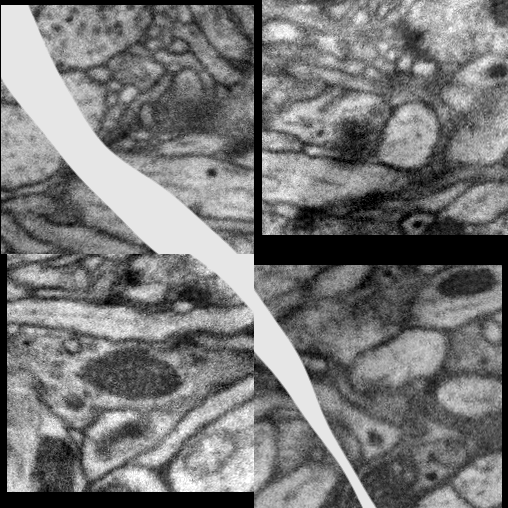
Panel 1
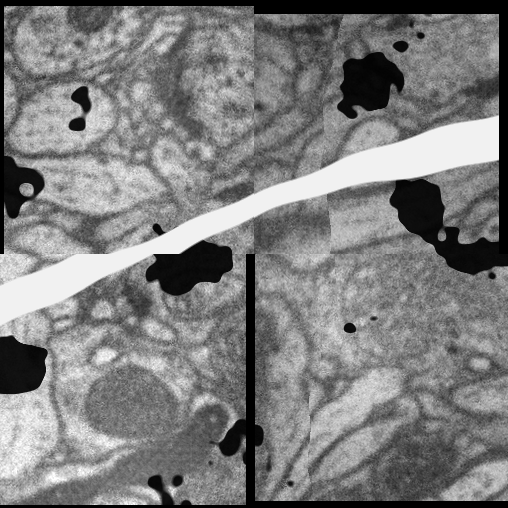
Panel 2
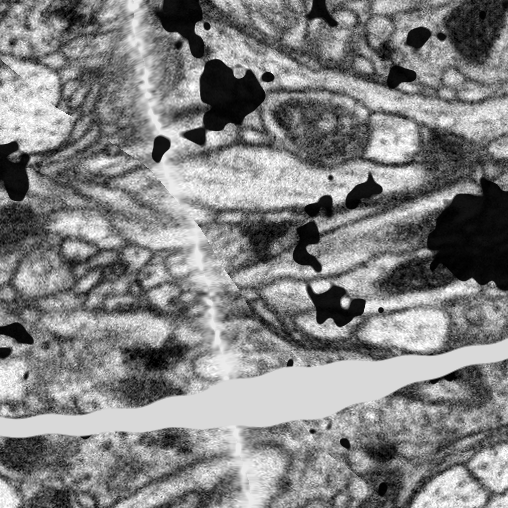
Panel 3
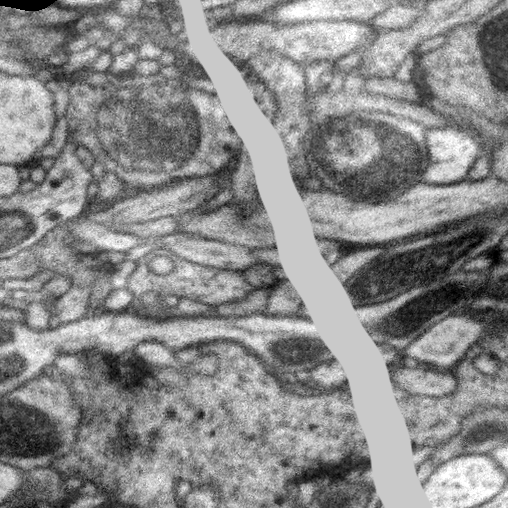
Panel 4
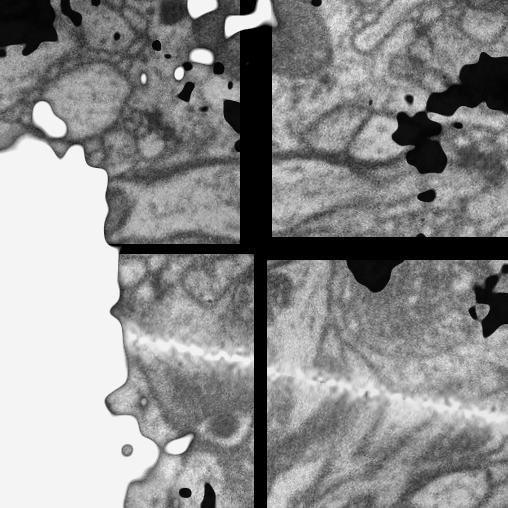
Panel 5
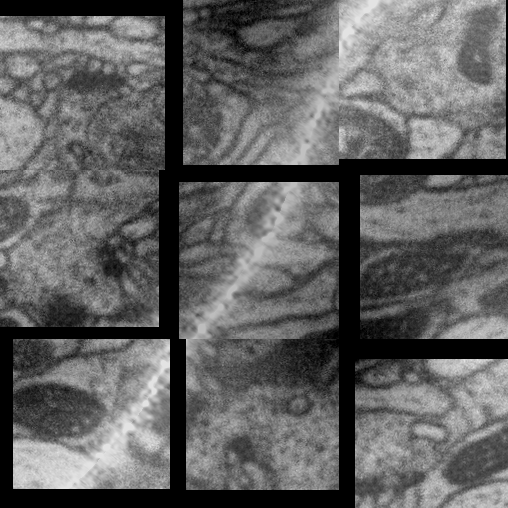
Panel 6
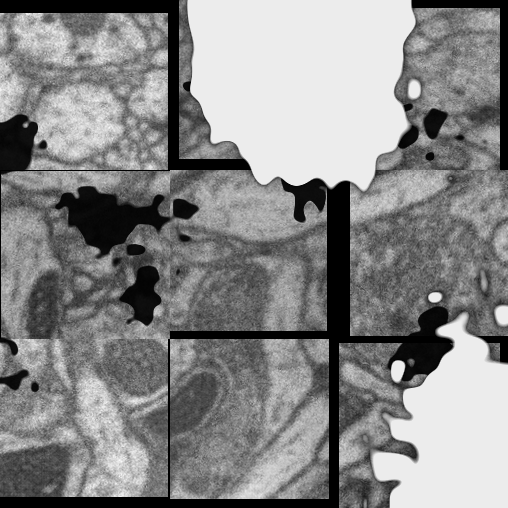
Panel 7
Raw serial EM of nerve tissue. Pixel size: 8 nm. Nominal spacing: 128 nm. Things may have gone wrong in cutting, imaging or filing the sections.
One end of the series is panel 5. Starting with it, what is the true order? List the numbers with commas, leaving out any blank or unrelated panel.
5, 7, 2, 1, 3, 4, 6

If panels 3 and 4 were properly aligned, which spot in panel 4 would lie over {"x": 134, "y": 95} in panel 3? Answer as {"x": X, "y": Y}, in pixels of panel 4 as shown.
{"x": 133, "y": 136}

